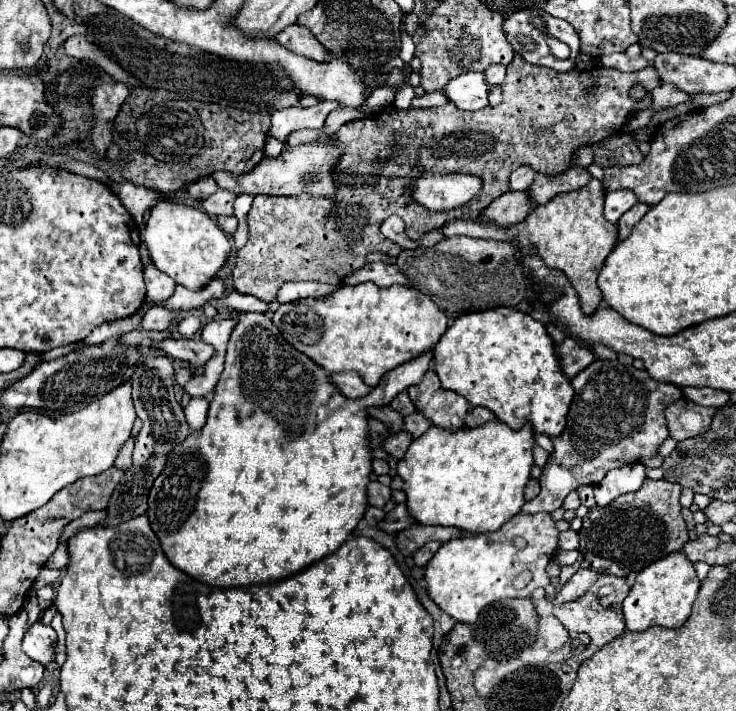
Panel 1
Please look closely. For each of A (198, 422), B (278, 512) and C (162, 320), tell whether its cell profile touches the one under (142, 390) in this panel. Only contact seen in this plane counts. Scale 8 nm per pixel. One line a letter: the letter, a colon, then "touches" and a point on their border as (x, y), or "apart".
A: touches (186, 419)
B: touches (179, 443)
C: apart

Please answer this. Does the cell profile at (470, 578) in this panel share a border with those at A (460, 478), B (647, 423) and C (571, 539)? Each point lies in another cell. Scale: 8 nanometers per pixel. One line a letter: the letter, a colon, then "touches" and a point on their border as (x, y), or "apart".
A: touches (497, 529)
B: touches (534, 513)
C: touches (557, 541)

